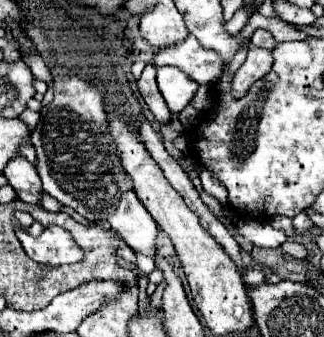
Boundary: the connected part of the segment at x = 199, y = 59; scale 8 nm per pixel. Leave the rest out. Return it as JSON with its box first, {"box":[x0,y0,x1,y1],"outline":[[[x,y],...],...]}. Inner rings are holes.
{"box":[154,34,224,86],"outline":[[[188,34],[186,40],[178,42],[178,46],[158,50],[154,54],[154,66],[176,66],[204,86],[218,82],[224,68],[218,54],[202,48],[192,34]]]}

